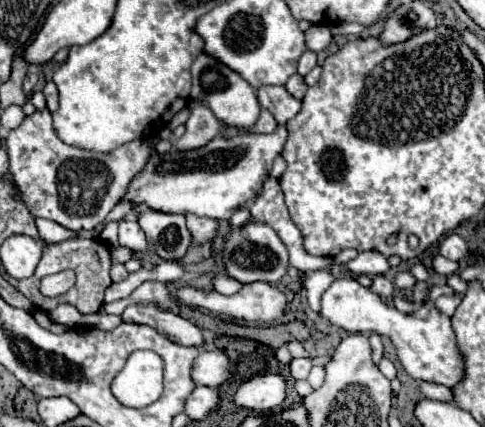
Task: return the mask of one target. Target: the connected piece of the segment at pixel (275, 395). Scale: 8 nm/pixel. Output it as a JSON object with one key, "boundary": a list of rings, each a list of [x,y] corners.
{"boundary":[[[266,374],[266,376],[254,376],[252,380],[244,382],[236,396],[234,402],[242,408],[248,410],[272,410],[284,402],[286,396],[286,382],[278,374]]]}

